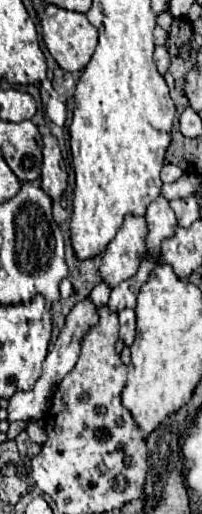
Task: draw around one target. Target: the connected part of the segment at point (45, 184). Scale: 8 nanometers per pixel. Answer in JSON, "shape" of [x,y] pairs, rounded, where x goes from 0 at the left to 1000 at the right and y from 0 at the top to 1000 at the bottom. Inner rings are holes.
{"shape":[[[233,259],[203,267],[203,290],[213,290],[213,337],[203,337],[203,364],[213,372],[262,387],[292,391],[302,375],[332,364],[332,333],[282,270]]]}

